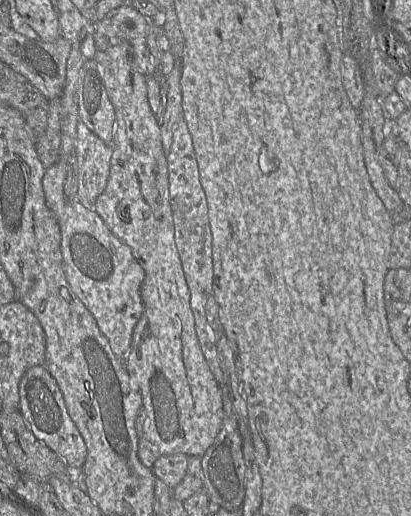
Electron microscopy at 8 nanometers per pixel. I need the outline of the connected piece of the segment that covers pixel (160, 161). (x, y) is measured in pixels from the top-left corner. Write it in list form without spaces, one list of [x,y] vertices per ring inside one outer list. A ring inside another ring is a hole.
[[[109,18],[95,24],[94,42],[94,59],[102,70],[104,85],[115,109],[116,129],[107,186],[97,198],[93,209],[111,232],[130,247],[145,271],[141,285],[144,310],[133,330],[126,369],[131,383],[141,394],[142,408],[147,414],[138,442],[138,458],[144,466],[152,469],[155,461],[163,455],[182,453],[187,456],[203,456],[222,427],[222,388],[205,360],[196,334],[195,319],[190,307],[190,291],[174,239],[169,199],[168,154],[163,151],[158,120],[149,105],[146,76],[136,68],[129,43]]]

